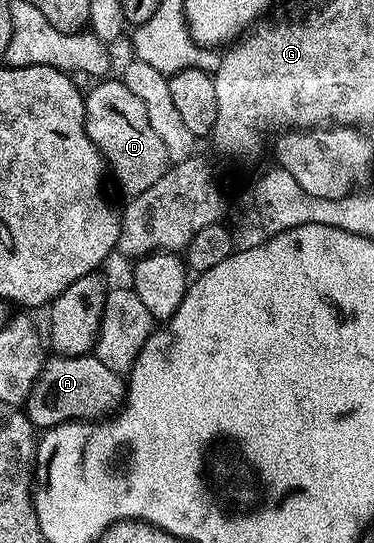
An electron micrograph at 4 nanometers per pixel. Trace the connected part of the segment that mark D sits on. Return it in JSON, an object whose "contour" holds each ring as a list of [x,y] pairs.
{"contour":[[[99,80],[90,91],[86,91],[85,128],[89,140],[103,153],[103,161],[109,167],[109,174],[127,193],[134,196],[145,192],[145,188],[153,188],[157,180],[166,172],[169,159],[165,152],[165,144],[161,144],[161,136],[149,124],[149,112],[145,112],[145,104],[121,80]]]}

